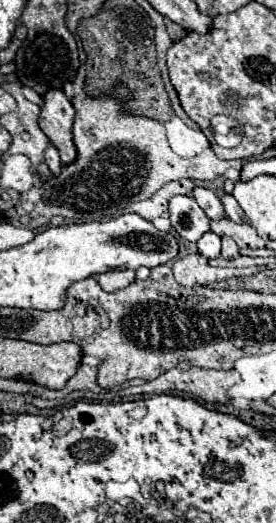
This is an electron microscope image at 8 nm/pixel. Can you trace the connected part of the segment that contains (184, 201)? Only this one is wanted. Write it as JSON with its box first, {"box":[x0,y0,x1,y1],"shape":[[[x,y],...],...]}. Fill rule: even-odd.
{"box":[169,195,209,241],"shape":[[[175,195],[169,203],[171,223],[173,229],[185,239],[185,241],[199,241],[209,231],[209,217],[205,211],[197,205],[193,197]]]}

